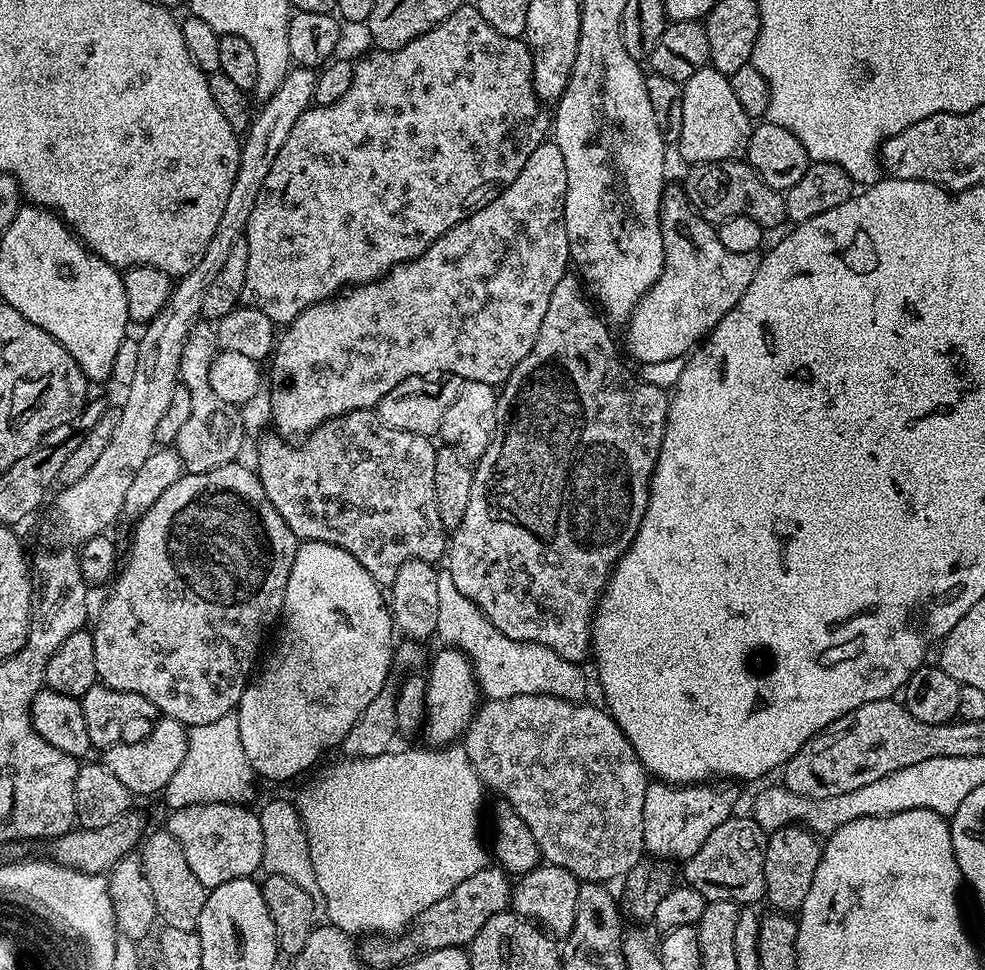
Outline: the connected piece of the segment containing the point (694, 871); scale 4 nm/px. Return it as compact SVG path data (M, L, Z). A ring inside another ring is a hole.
M733 814L728 819L723 820L714 830L714 834L710 834L710 838L706 838L706 842L702 842L698 854L683 861L683 883L687 887L698 890L698 894L702 894L705 901L732 900L741 906L752 906L757 903L755 900L763 901L765 899L764 867L766 866L766 846L768 845L769 833L765 832L764 827L757 820L752 819L751 815L740 815Z

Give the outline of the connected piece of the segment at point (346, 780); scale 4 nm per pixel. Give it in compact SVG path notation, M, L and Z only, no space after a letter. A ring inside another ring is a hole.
M451 743L447 747L421 746L412 748L409 752L389 750L378 754L374 758L344 758L341 764L336 764L321 780L308 784L300 792L298 807L300 820L304 824L306 838L309 842L310 861L313 863L314 875L318 880L318 887L326 898L326 920L335 928L349 934L364 932L363 934L400 934L411 925L438 898L446 898L458 882L466 882L478 870L486 867L486 840L480 837L480 811L484 808L486 789L480 783L480 776L474 770L466 750L459 743Z

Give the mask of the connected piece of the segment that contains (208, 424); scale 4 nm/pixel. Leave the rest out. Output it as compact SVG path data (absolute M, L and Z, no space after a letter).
M197 322L182 346L180 363L180 383L186 386L186 390L190 390L193 410L190 410L190 418L182 426L174 445L188 472L209 472L223 464L231 464L244 448L241 409L230 402L222 402L222 398L218 398L218 394L214 394L214 389L210 386L210 366L217 351L215 327L208 322Z

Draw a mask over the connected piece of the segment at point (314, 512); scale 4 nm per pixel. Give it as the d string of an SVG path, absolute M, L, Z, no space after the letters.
M367 408L357 412L347 412L338 418L326 421L322 426L318 426L303 437L297 443L300 444L297 448L292 445L295 443L289 442L285 437L279 434L271 435L262 437L260 445L256 448L254 471L260 477L262 490L266 490L266 498L270 498L274 510L278 510L278 514L282 514L282 522L286 522L286 526L290 526L297 541L326 542L346 550L346 554L354 554L354 558L358 558L358 562L362 562L362 566L366 566L366 574L370 574L370 578L374 578L374 582L381 586L390 586L394 582L394 578L398 578L398 570L402 570L402 566L406 562L425 560L428 564L435 565L436 560L445 559L449 537L442 526L442 518L438 518L438 498L434 494L434 458L437 445L429 437L409 432L396 432L392 428L387 428L381 422L379 415Z

